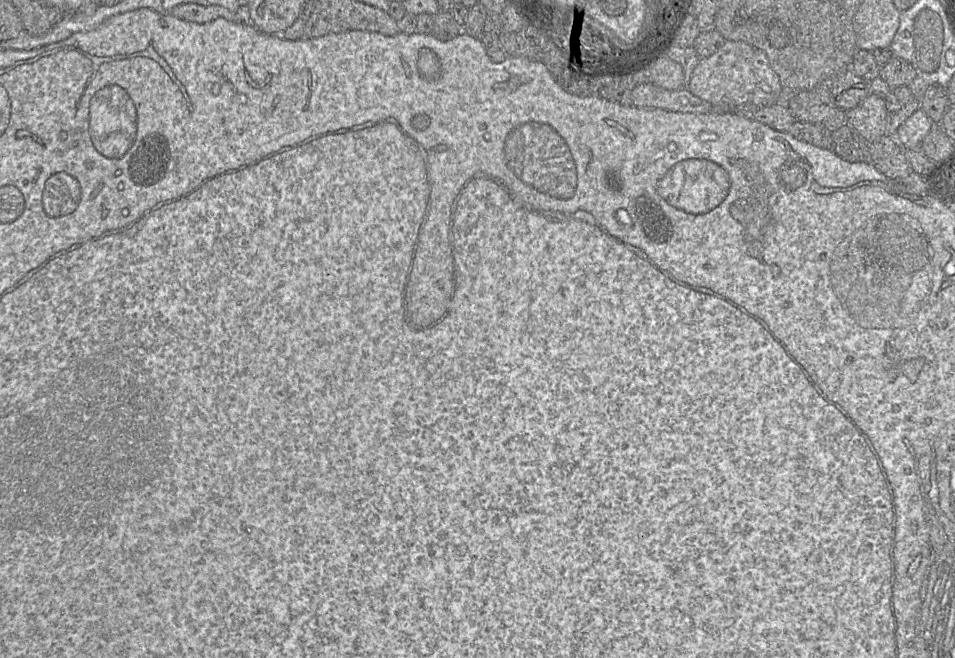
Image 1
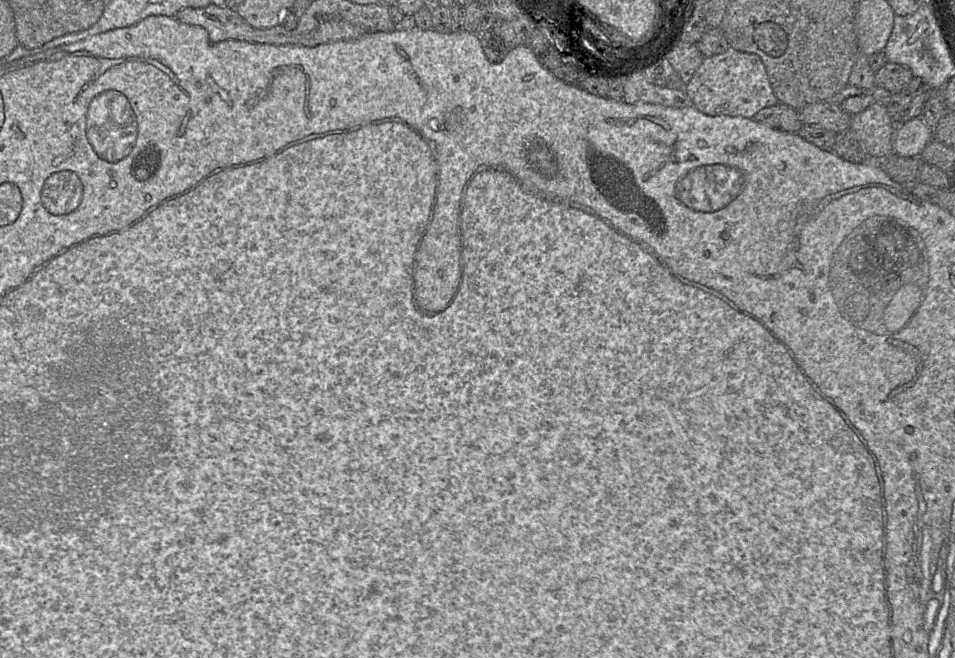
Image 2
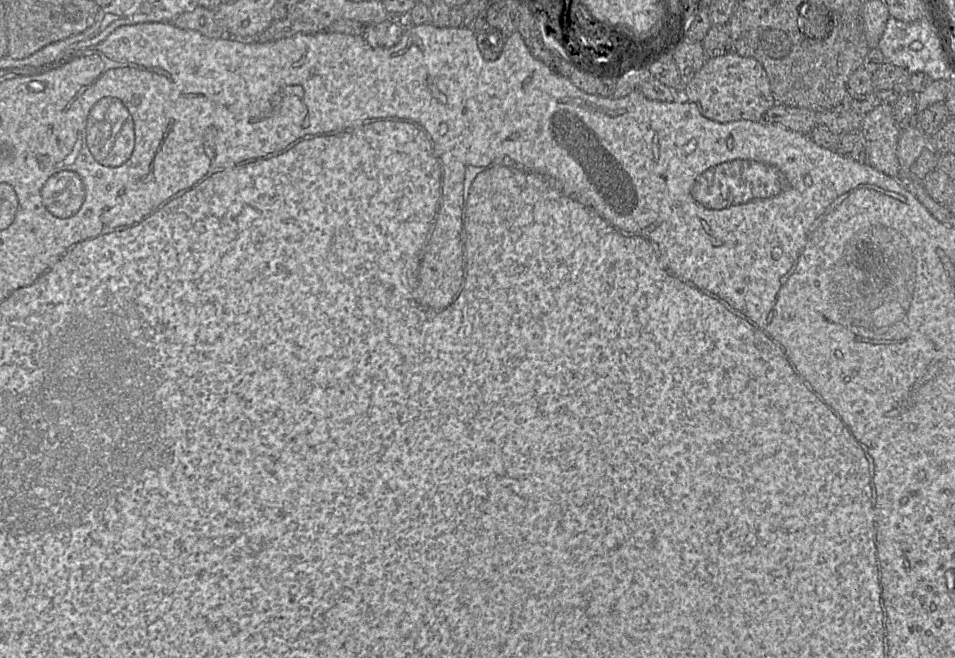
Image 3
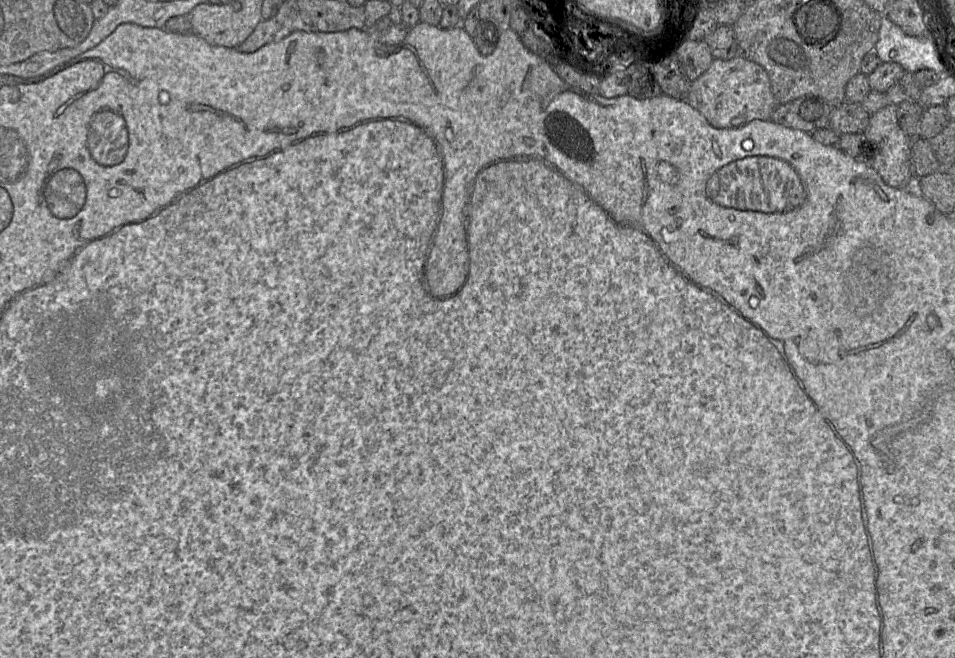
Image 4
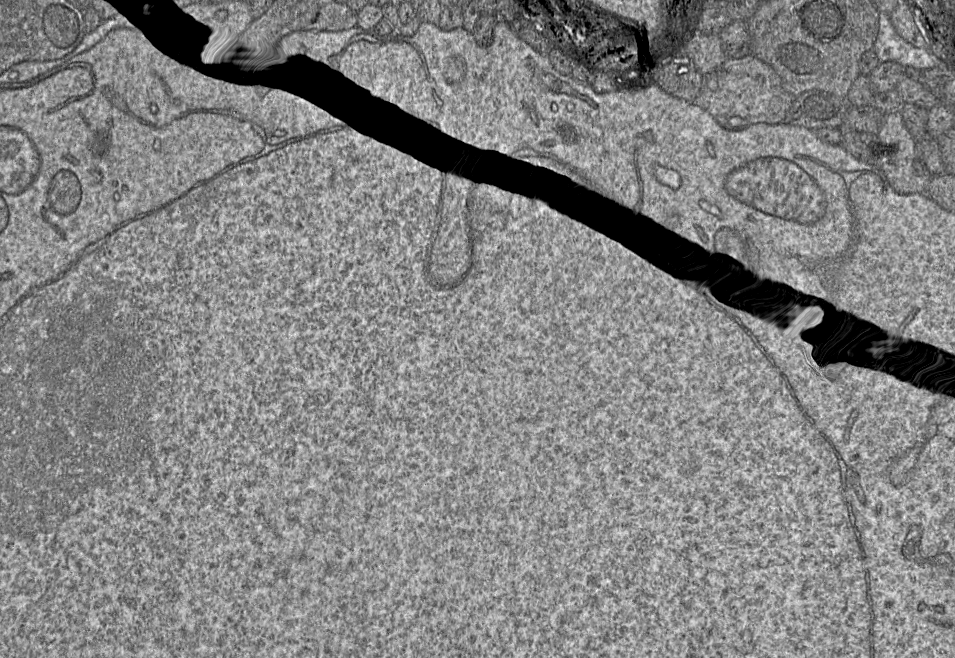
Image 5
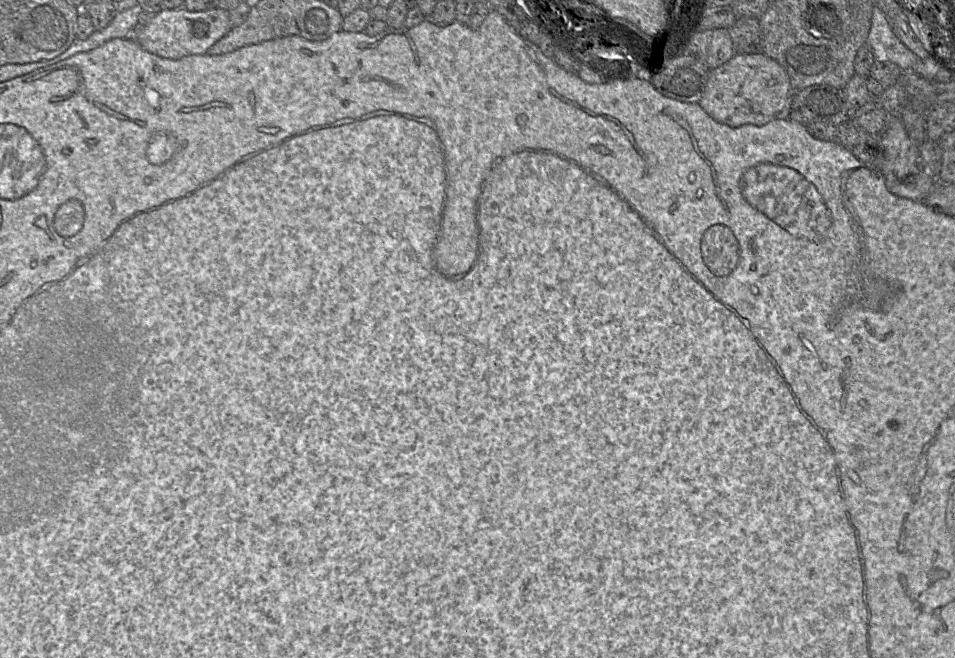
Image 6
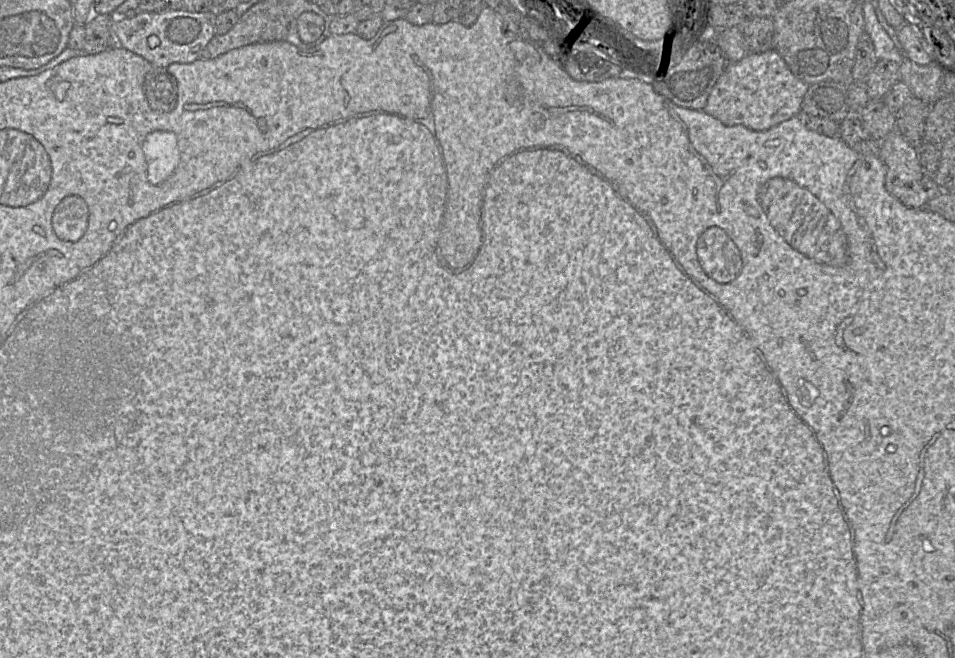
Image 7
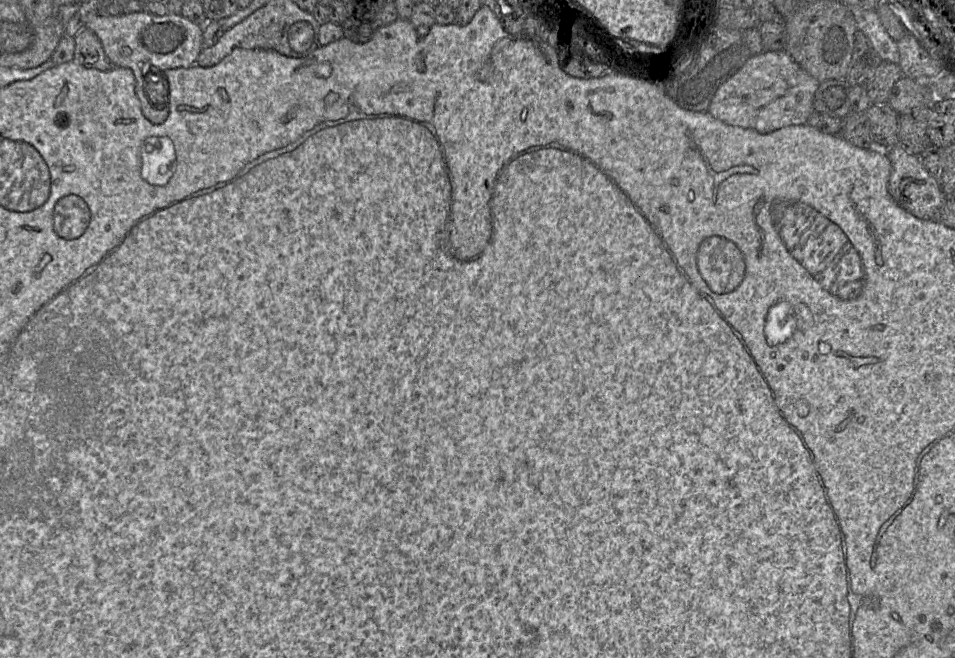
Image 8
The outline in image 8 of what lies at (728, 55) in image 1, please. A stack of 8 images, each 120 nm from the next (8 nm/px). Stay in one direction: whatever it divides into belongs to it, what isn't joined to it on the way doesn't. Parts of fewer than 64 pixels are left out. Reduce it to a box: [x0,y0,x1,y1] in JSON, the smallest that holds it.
[707,50,820,133]

